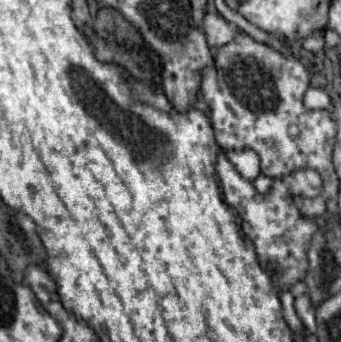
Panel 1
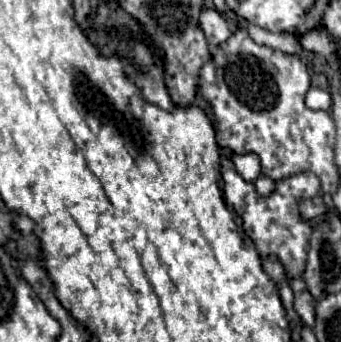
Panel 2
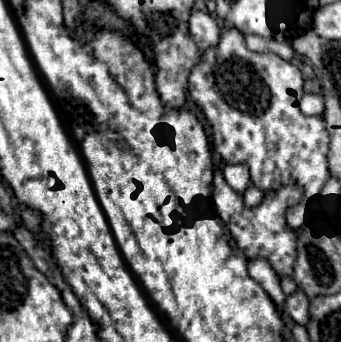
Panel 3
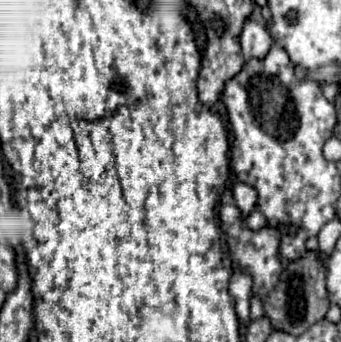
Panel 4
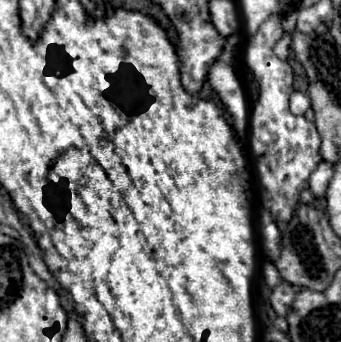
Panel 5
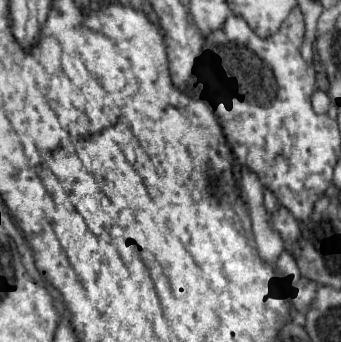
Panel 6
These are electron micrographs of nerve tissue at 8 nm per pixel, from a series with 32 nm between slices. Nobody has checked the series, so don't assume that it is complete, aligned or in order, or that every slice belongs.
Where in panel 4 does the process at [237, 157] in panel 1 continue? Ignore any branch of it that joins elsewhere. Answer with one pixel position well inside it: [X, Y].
[245, 196]

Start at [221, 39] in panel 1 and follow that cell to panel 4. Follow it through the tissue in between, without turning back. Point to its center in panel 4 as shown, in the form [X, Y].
[256, 40]

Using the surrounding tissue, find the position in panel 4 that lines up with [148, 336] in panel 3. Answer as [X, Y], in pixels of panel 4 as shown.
[81, 326]

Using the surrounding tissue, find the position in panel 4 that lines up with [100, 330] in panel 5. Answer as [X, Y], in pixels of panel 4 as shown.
[47, 300]

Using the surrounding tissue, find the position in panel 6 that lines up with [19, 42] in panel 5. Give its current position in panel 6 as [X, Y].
[13, 42]

